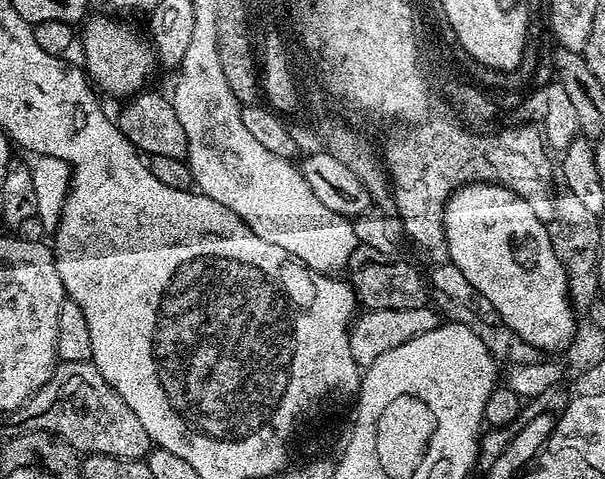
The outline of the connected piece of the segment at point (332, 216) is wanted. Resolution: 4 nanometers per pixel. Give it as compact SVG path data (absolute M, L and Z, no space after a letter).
M190 52L180 61L178 70L181 74L176 78L176 87L170 90L172 107L174 112L178 112L182 132L186 132L186 161L192 170L195 189L210 200L218 200L218 204L234 212L262 240L287 250L311 270L328 274L338 268L343 269L359 245L352 222L347 217L330 212L330 208L326 208L326 204L310 192L310 184L306 184L303 173L297 167L295 170L289 159L274 156L274 152L269 152L259 140L254 140L246 124L242 124L242 104L230 88L226 72L222 72L219 55L196 53Z

